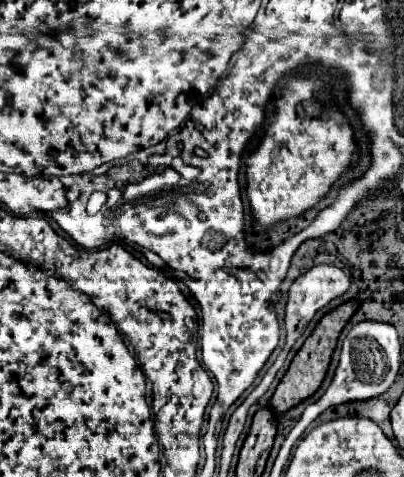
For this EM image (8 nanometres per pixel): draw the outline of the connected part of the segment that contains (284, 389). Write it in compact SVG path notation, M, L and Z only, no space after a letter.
M347 300L347 302L343 302L341 306L329 310L329 312L317 322L317 326L313 328L311 336L305 340L305 344L301 346L301 350L299 350L299 352L295 354L295 358L291 360L289 370L287 370L285 376L281 378L281 382L279 382L279 386L277 386L275 394L273 394L273 398L271 398L271 402L269 402L269 404L275 408L277 414L289 410L291 406L299 404L299 402L305 400L307 396L315 394L315 390L321 386L321 382L323 382L323 378L325 378L325 372L327 372L327 366L329 366L329 362L331 362L331 354L333 354L333 350L335 350L335 346L337 346L337 338L339 338L343 326L347 324L347 320L349 320L349 318L353 316L353 312L357 310L357 306L359 306L359 300Z

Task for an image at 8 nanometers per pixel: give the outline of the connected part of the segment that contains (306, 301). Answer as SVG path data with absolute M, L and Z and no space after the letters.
M329 264L313 266L305 274L295 278L291 288L289 288L289 300L287 300L287 306L285 306L285 330L287 330L285 348L289 350L293 346L293 342L301 336L301 332L305 330L305 326L311 322L311 318L315 316L315 312L319 308L329 304L333 298L341 296L347 288L349 288L349 276L341 268L329 266Z

